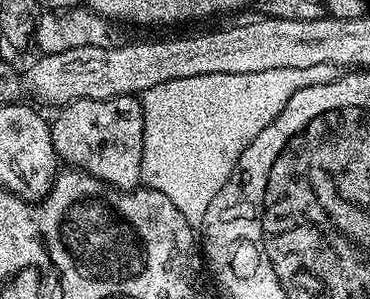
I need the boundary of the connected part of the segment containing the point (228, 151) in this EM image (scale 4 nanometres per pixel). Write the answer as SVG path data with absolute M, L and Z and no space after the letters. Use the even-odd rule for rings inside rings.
M325 64L323 66L302 66L300 68L286 66L264 72L254 72L253 74L202 74L200 76L190 76L189 78L172 79L144 91L142 95L142 105L144 107L143 185L149 190L162 192L162 196L167 196L170 199L170 204L174 204L174 208L178 208L178 212L182 212L182 216L186 216L186 220L190 225L194 228L199 227L204 221L206 208L210 204L210 200L214 200L214 196L218 196L218 192L222 192L226 180L232 175L238 164L240 153L252 143L254 136L258 136L258 132L262 132L262 128L269 126L280 115L282 108L286 108L286 104L295 90L301 90L303 86L316 86L320 82L332 81L334 77L334 71L332 70L331 65Z

